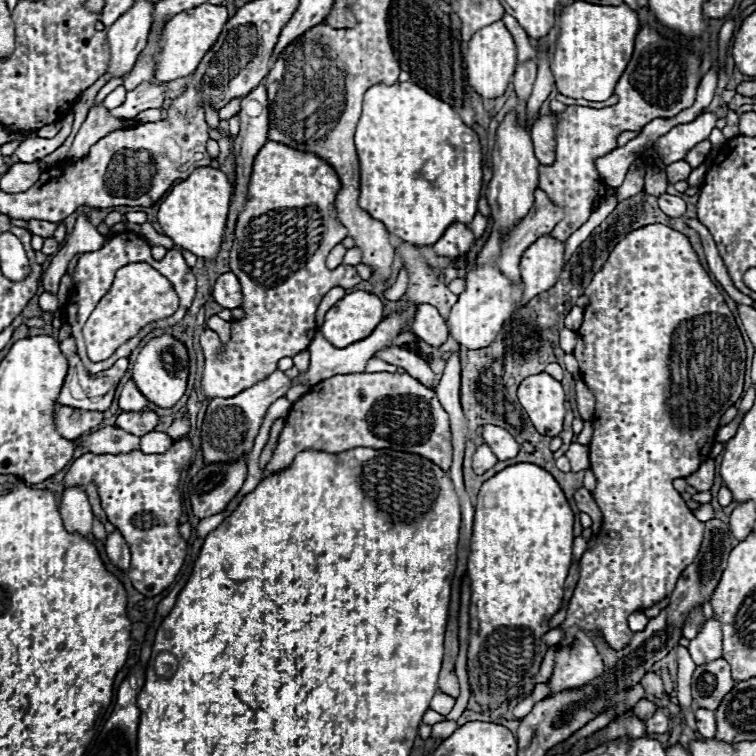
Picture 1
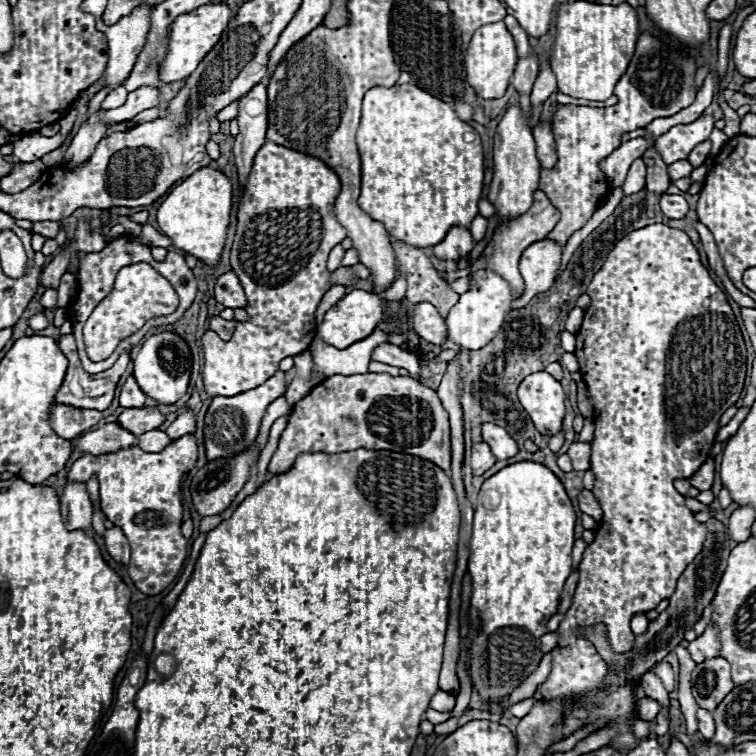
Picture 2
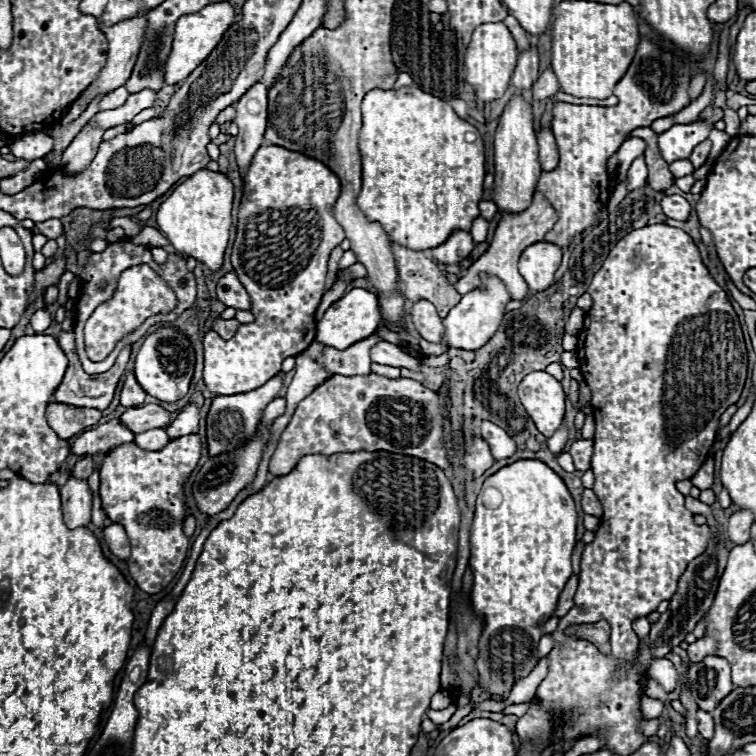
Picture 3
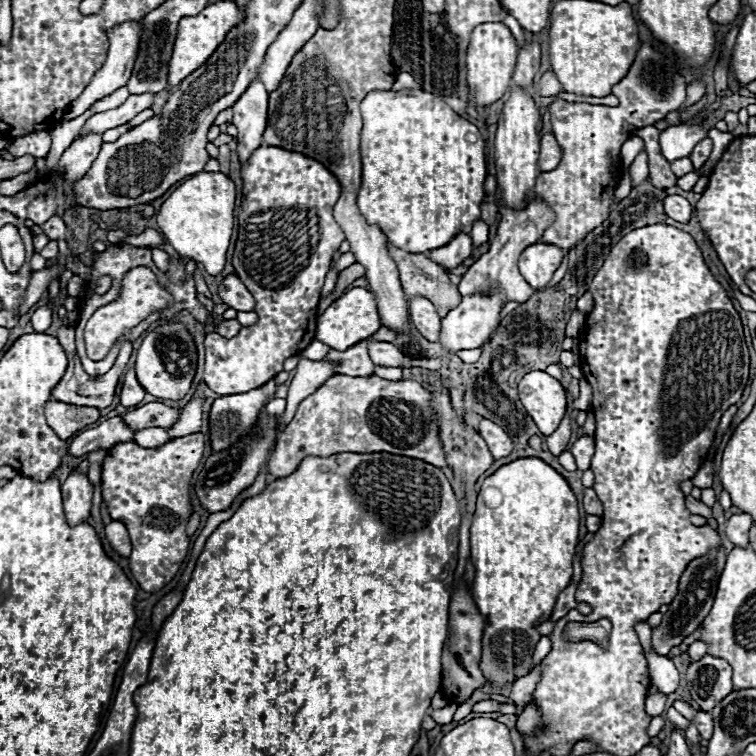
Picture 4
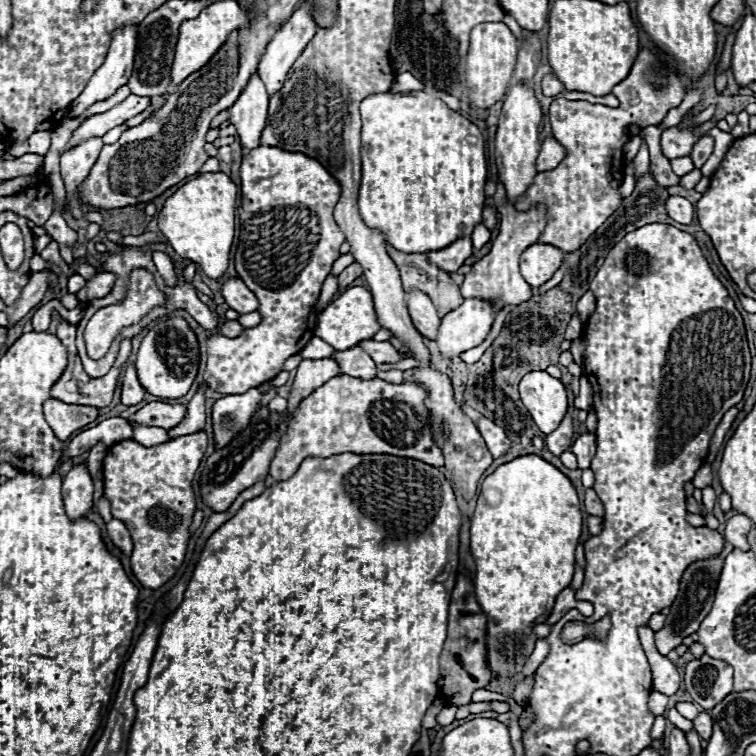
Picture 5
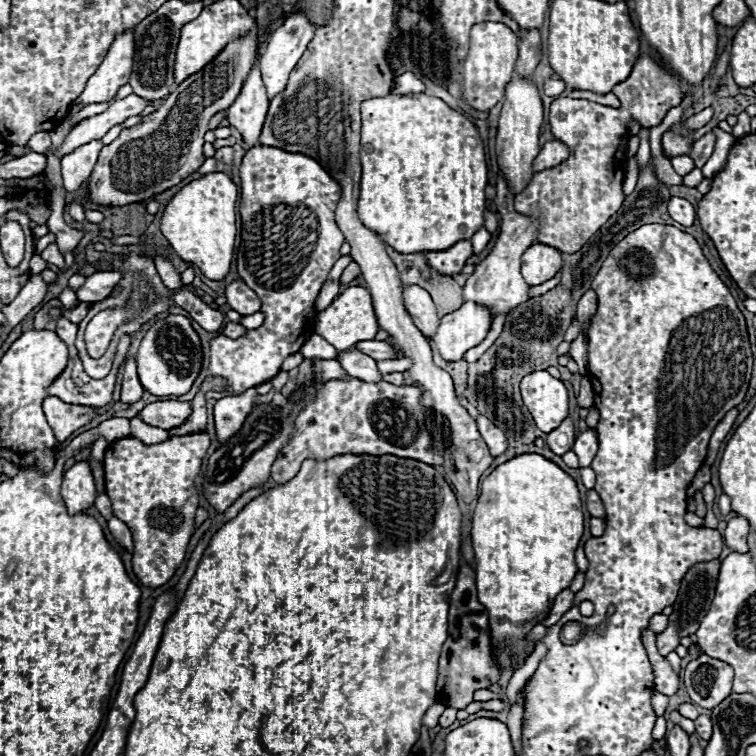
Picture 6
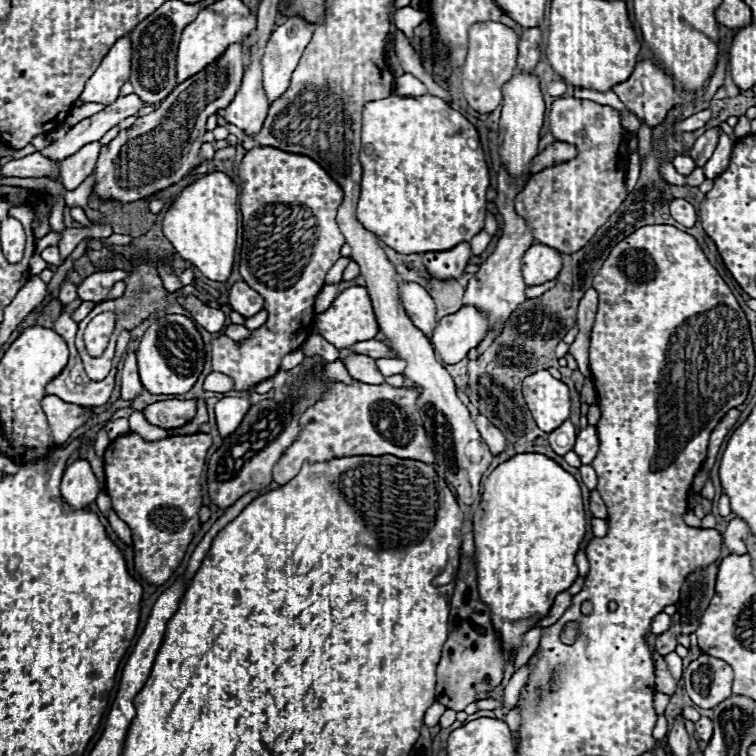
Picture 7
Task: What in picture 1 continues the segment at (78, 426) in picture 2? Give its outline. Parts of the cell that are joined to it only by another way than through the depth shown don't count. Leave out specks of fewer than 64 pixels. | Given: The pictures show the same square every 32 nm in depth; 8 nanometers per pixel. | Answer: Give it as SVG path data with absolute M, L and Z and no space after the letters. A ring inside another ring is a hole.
M58 406L58 410L56 410L58 432L68 440L76 440L76 438L88 434L92 428L102 424L102 420L104 420L102 412L80 412L80 410L68 408L68 406Z

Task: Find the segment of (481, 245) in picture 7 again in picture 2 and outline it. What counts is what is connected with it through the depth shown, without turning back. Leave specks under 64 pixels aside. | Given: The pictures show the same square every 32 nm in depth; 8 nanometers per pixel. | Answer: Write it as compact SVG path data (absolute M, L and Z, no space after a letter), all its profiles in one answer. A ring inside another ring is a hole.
M478 214L478 216L472 220L472 224L470 224L470 232L472 232L472 236L474 236L476 240L482 240L484 234L486 234L486 218Z

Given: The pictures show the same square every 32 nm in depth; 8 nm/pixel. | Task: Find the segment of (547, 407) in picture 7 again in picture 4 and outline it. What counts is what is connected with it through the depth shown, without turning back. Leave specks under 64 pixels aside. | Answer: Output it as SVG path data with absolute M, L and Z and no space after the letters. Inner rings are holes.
M542 370L528 372L518 384L518 396L544 436L560 426L566 414L566 392L556 378Z

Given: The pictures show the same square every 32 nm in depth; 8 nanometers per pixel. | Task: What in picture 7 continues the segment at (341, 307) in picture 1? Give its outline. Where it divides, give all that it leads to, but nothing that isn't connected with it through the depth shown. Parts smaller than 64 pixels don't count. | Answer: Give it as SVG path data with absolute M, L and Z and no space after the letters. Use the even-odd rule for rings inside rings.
M362 286L346 288L342 294L336 296L336 300L332 302L332 306L326 312L316 316L316 328L318 328L320 336L324 336L338 350L350 348L352 344L362 342L362 340L372 340L378 334L378 322L372 312L368 290Z

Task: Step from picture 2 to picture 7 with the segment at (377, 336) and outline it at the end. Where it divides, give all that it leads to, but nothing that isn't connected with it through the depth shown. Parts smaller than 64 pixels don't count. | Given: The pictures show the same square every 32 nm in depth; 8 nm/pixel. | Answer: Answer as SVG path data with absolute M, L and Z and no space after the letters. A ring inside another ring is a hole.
M350 352L346 358L342 358L346 370L350 372L352 378L356 380L364 380L366 384L382 384L384 376L379 372L376 362L369 356L358 354L358 352Z

